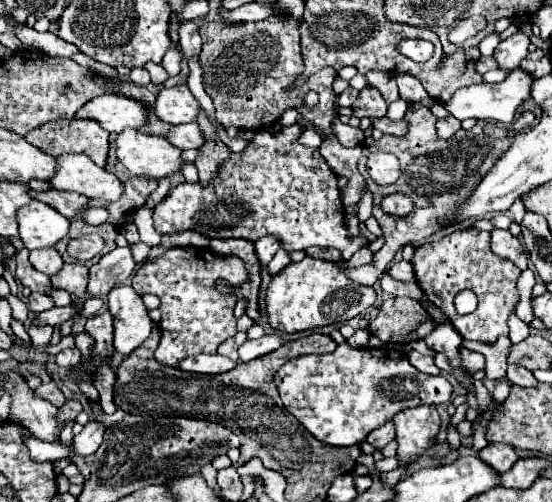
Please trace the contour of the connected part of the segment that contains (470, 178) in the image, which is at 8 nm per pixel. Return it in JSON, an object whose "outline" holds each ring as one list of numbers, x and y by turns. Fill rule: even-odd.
{"outline":[[419,107,417,111,409,111,405,115,405,119,409,121,407,135,403,135,403,137,383,135,379,141,375,141,373,137,365,137,365,141,363,141,363,147,371,153,397,155,397,159,401,163,401,177,393,185,383,187,383,185,377,185,375,181,371,181,367,173,363,175,367,187,373,193,373,213,371,215,381,225,385,243,379,249,379,253,373,255,371,265,345,267,345,275,361,285,373,285,377,281,377,277,381,277,385,273,385,269,389,267,397,249,401,249,405,245,423,243,431,233,435,233,441,225,441,223,437,223,437,221,441,221,439,217,443,217,445,213,451,213,455,207,459,207,473,193,473,187,481,181,481,177,485,177,487,169,491,169,495,165,495,161,505,153,505,149,497,149,497,139,487,137,483,133,483,121,477,121,477,125,471,131,459,129,451,139,439,139,435,135,437,119,429,109],[395,191,411,195,415,199,415,209,407,217,393,217,393,215,387,215,381,211,381,199]]}

